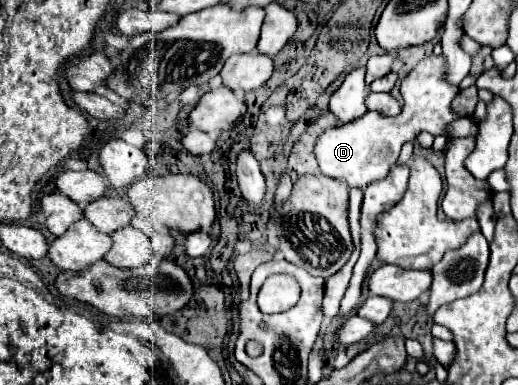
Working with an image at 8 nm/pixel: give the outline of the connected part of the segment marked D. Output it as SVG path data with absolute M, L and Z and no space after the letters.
M428 56L424 58L404 80L402 80L402 86L400 86L400 92L404 96L404 108L402 108L402 114L398 114L396 118L390 118L390 116L380 116L376 112L366 112L362 118L358 120L352 120L352 124L344 124L344 126L338 126L338 128L332 128L332 130L326 130L318 142L316 142L316 158L318 158L318 164L320 164L320 170L322 174L326 176L332 176L336 180L344 180L348 184L348 188L366 188L368 184L376 182L376 180L382 180L388 176L392 164L396 164L398 160L398 154L400 154L400 148L406 144L406 142L416 142L420 132L430 132L432 136L448 136L448 126L458 118L458 114L452 110L452 100L458 96L458 86L454 84L446 84L444 80L444 72L446 72L446 64L444 64L444 56Z

